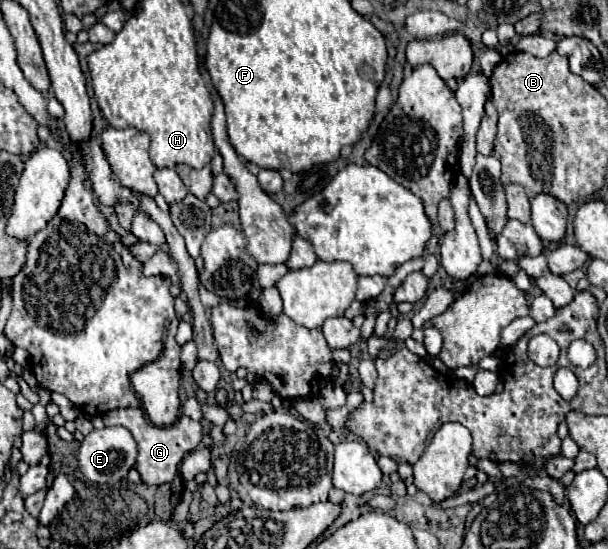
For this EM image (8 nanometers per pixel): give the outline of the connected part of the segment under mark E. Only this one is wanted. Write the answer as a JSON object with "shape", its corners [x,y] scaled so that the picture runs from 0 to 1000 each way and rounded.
{"shape":[[[173,778],[173,781],[153,781],[130,814],[127,843],[130,858],[150,883],[189,883],[209,869],[209,858],[219,851],[225,836],[225,807],[212,792],[206,778]]]}

